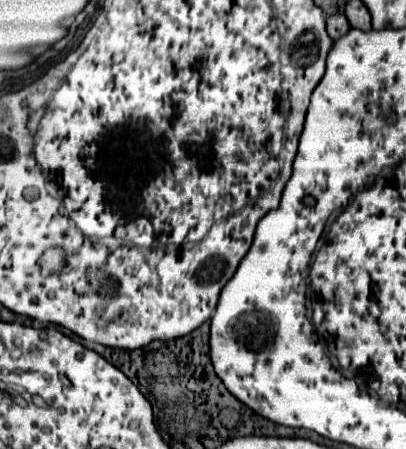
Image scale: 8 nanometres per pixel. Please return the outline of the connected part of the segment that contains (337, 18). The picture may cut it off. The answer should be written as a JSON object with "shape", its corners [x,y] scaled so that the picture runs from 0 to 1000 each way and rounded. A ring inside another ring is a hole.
{"shape":[[[818,33],[803,42],[803,65],[818,87],[837,87],[862,65],[862,51],[857,51],[852,33]]]}

